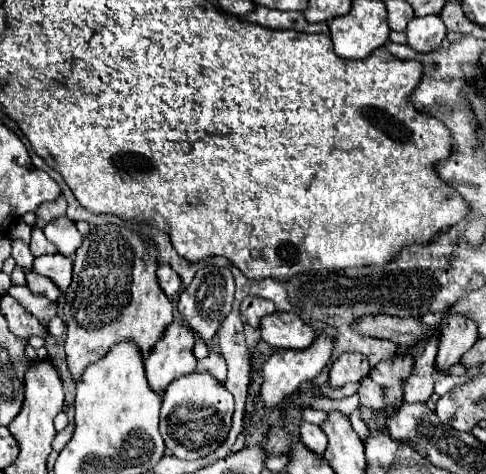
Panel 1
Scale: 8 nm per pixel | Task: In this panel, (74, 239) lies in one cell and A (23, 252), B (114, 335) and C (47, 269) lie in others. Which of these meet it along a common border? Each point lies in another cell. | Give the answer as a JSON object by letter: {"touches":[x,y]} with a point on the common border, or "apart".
{"A":"apart","B":{"touches":[78,248]},"C":{"touches":[65,255]}}

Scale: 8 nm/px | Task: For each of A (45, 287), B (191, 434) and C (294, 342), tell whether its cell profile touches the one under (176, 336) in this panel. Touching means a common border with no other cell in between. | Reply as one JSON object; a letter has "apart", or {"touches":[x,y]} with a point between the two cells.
{"A":"apart","B":{"touches":[176,379]},"C":"apart"}

